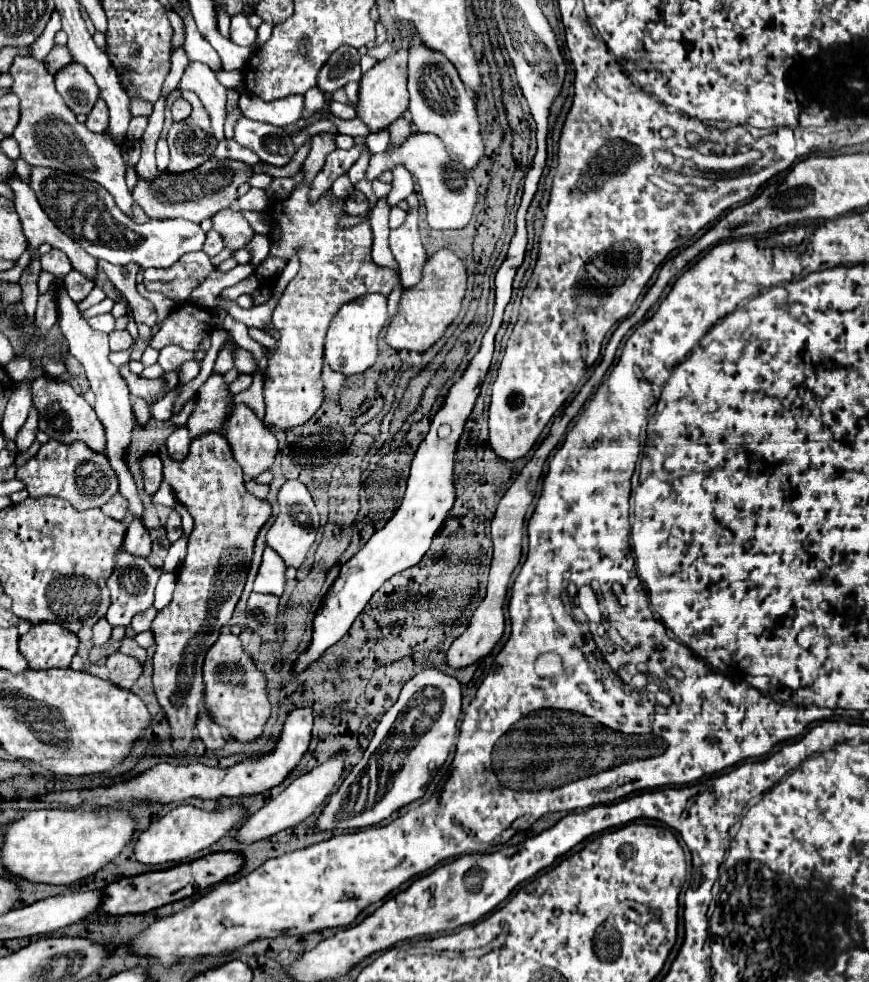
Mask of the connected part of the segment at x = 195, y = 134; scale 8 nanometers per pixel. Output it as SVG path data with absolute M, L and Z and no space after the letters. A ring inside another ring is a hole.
M184 91L182 97L192 105L192 113L188 119L174 123L168 131L166 139L170 145L170 165L166 171L170 173L184 173L200 167L212 157L218 145L210 127L210 117L196 93Z

